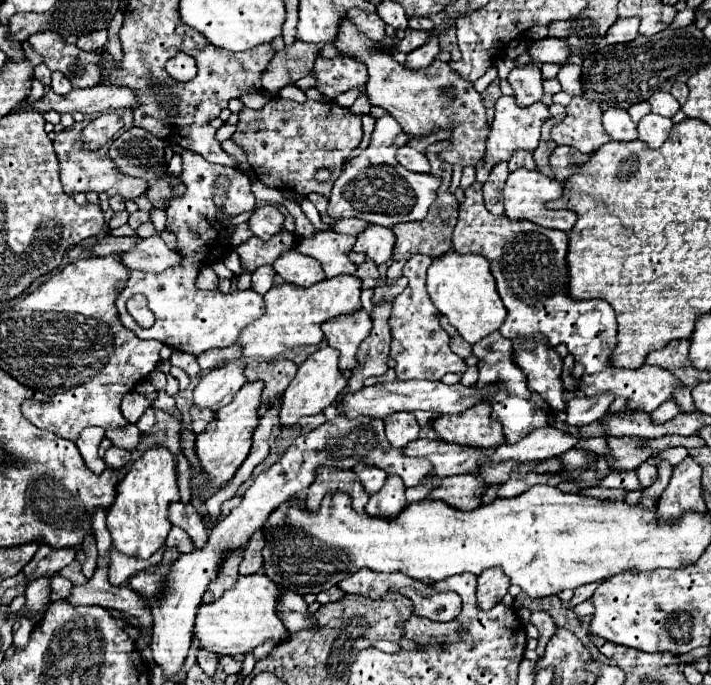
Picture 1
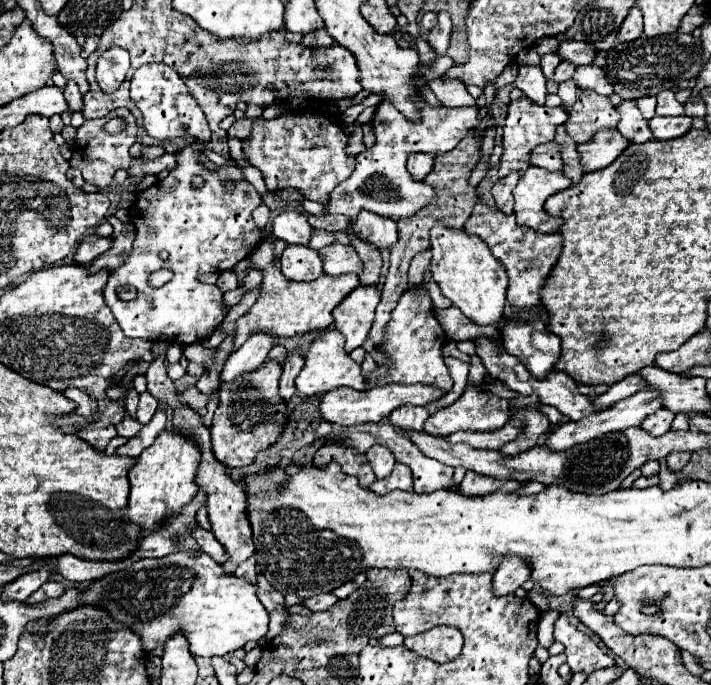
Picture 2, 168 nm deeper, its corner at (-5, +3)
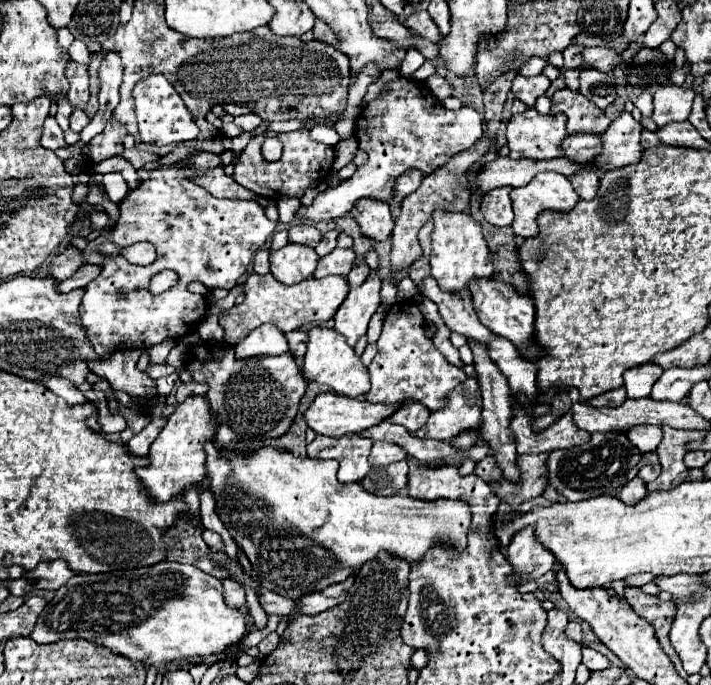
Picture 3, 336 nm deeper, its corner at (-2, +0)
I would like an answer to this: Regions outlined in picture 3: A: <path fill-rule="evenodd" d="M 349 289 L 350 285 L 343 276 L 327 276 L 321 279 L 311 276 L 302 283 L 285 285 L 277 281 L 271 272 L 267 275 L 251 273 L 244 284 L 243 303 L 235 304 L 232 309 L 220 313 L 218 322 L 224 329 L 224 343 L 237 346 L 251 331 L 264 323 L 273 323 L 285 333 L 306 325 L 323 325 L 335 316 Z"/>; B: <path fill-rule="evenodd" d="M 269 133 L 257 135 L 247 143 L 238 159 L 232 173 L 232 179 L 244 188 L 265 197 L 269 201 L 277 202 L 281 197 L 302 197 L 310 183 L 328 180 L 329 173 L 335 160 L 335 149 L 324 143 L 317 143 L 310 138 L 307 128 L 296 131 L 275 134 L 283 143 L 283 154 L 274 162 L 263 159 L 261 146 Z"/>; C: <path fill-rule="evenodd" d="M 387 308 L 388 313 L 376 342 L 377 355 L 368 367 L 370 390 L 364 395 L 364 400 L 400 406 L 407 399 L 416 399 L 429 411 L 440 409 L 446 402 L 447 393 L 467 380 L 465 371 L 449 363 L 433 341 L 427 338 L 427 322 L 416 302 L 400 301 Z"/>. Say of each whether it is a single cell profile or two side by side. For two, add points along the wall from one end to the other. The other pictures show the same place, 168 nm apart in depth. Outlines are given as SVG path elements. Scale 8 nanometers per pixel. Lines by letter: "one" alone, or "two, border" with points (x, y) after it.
A: one
B: one
C: one

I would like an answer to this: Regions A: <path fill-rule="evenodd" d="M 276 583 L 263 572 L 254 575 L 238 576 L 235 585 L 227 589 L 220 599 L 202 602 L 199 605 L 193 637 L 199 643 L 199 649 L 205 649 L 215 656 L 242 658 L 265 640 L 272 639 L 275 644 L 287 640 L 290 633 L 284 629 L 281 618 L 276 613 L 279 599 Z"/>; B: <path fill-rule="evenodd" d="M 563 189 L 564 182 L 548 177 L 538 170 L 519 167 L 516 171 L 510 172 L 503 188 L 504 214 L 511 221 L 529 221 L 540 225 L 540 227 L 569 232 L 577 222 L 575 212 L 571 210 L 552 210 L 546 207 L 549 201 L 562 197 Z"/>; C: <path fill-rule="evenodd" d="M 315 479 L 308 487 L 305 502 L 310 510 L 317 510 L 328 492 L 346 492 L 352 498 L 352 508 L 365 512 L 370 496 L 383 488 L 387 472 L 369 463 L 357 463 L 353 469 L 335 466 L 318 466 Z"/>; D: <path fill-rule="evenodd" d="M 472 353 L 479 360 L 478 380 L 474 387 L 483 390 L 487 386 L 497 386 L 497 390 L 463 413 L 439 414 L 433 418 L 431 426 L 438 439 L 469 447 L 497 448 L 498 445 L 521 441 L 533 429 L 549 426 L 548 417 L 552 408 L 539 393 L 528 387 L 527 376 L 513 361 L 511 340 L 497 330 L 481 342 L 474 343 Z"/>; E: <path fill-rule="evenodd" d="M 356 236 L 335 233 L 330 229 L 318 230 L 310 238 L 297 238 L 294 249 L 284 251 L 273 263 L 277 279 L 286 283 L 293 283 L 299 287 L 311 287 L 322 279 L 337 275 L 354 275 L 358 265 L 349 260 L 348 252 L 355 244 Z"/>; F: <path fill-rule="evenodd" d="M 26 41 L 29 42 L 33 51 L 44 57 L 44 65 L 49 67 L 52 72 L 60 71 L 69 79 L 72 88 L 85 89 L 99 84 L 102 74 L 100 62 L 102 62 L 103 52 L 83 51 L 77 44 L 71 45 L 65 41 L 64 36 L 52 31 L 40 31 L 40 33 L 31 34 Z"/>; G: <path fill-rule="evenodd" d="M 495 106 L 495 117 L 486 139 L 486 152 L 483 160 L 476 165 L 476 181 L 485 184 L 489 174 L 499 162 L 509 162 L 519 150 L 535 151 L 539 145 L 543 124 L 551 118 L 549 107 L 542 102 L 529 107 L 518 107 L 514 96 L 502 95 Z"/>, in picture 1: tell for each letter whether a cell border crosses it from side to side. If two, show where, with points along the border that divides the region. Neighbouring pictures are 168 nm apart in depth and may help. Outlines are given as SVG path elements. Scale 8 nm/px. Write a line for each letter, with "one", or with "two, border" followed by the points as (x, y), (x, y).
A: one
B: one
C: two, border (353, 469), (360, 483), (369, 496)
D: two, border (484, 399), (490, 404), (491, 415), (501, 426), (505, 443)
E: two, border (294, 247), (299, 253), (314, 258), (320, 264), (326, 277)
F: one
G: one

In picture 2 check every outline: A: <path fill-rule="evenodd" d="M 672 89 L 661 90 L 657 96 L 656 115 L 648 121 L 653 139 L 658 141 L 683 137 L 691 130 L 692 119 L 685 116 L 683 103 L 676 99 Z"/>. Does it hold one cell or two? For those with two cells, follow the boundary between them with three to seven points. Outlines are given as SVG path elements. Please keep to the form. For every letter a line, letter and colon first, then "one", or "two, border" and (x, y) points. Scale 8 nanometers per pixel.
A: two, border (656, 115), (670, 116), (683, 115)

